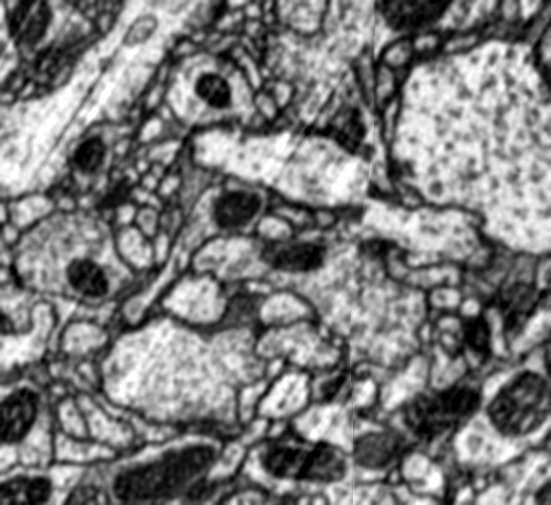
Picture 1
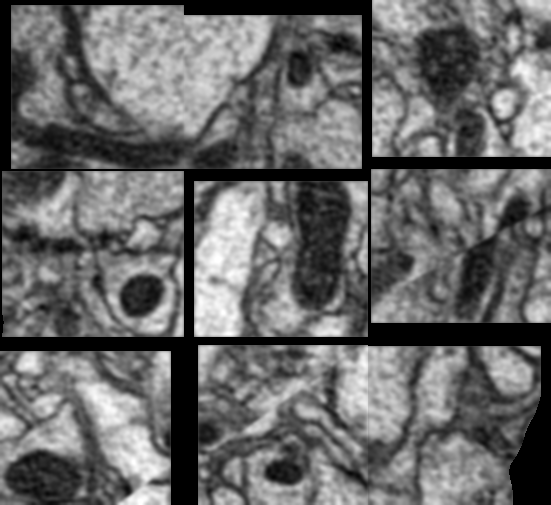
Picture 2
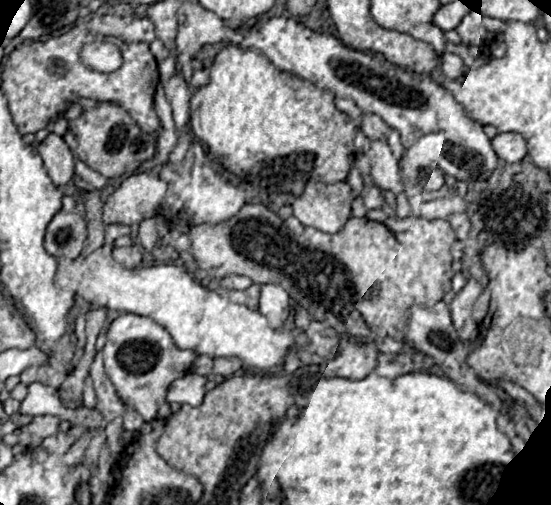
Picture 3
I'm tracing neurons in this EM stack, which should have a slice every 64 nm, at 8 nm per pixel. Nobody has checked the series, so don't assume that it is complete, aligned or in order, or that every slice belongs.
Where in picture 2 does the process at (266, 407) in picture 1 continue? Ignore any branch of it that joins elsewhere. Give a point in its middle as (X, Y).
(448, 205)

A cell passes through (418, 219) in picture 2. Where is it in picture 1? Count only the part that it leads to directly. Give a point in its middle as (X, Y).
(273, 369)

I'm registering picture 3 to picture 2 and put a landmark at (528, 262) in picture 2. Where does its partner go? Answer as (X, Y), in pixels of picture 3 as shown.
(420, 48)

